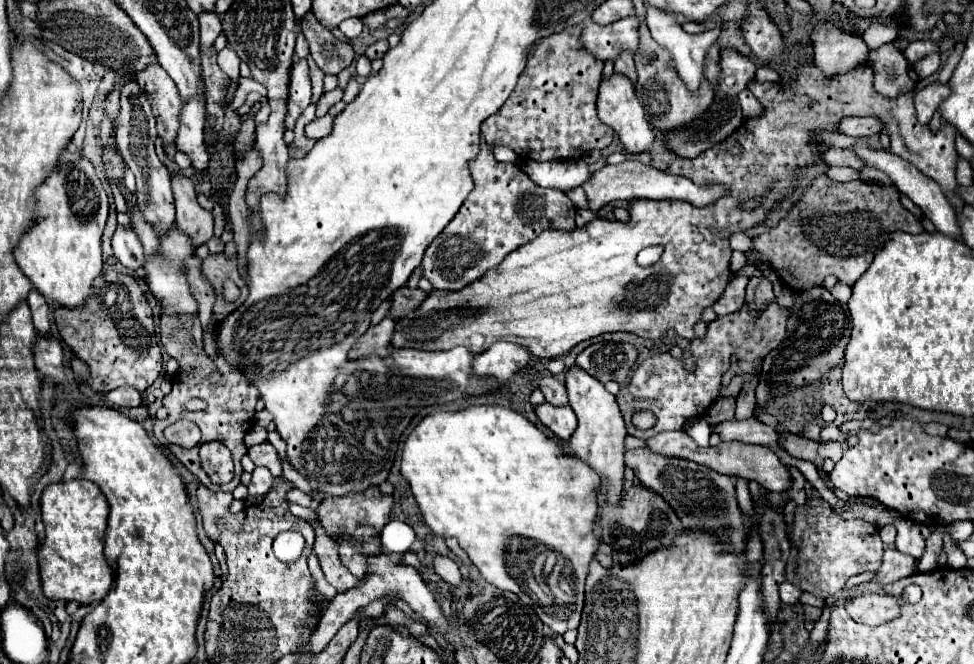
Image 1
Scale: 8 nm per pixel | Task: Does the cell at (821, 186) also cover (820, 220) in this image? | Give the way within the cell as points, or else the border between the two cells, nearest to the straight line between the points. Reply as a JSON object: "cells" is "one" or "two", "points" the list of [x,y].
{"cells":"one","points":[[816,202]]}

